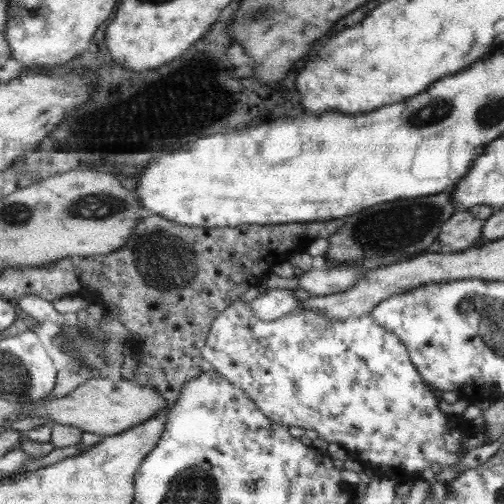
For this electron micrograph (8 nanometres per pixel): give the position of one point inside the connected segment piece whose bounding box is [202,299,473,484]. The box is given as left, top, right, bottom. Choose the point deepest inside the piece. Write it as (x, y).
(352, 381)

